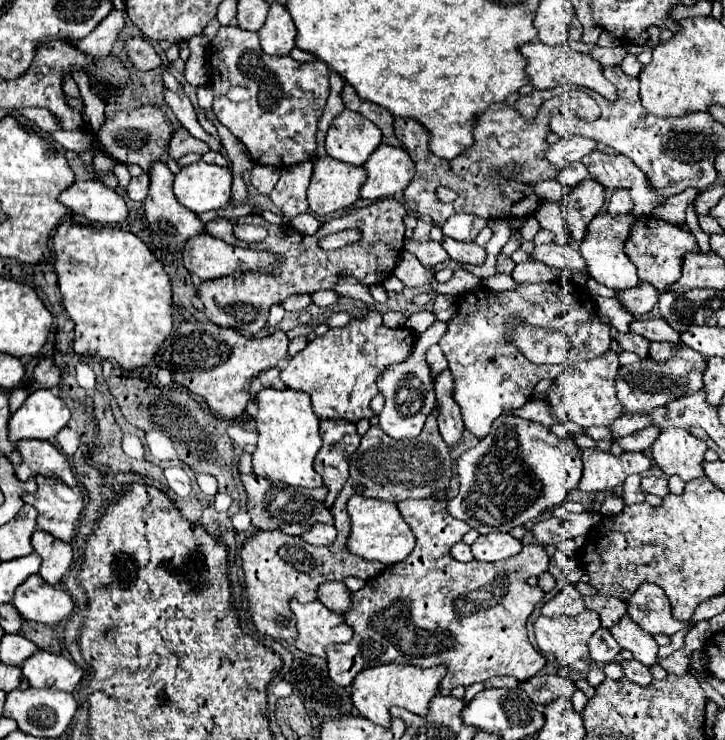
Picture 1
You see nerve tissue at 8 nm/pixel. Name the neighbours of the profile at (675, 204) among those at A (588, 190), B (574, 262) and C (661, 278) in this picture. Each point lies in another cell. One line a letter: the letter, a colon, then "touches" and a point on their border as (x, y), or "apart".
A: apart
B: apart
C: touches (665, 221)

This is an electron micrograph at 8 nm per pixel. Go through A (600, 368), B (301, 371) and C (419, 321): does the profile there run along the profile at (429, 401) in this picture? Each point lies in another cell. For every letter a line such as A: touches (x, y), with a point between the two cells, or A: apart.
A: apart
B: touches (393, 364)
C: touches (427, 328)

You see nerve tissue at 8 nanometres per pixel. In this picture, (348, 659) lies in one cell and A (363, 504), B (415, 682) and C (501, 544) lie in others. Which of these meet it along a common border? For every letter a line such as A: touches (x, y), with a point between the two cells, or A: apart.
A: touches (411, 531)
B: touches (406, 664)
C: touches (515, 554)

